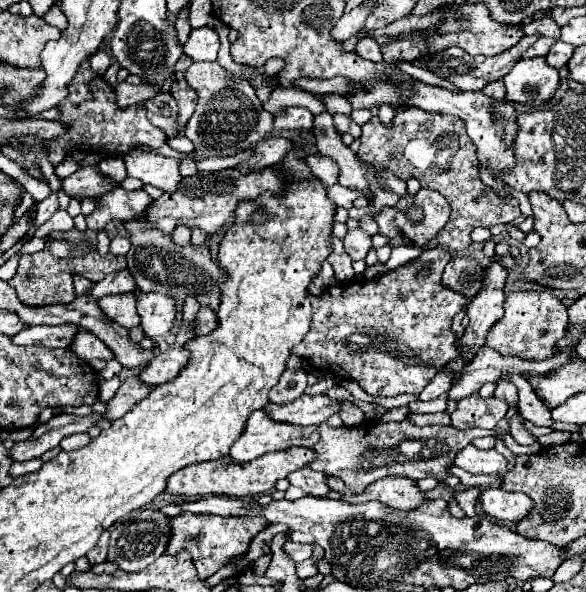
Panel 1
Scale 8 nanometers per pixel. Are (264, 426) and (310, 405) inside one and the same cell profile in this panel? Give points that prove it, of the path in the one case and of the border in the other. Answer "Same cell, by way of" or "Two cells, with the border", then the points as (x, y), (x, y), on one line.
Two cells, with the border (264, 408), (264, 411), (267, 411), (267, 414), (273, 420), (276, 420), (278, 423), (291, 423), (298, 427), (318, 425)

